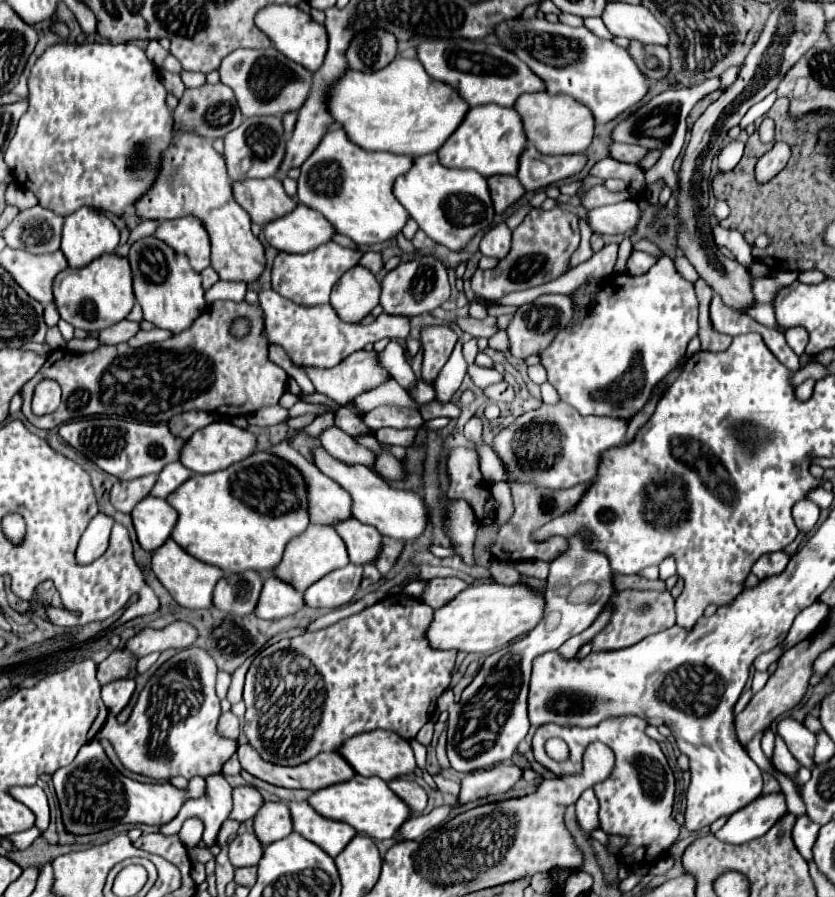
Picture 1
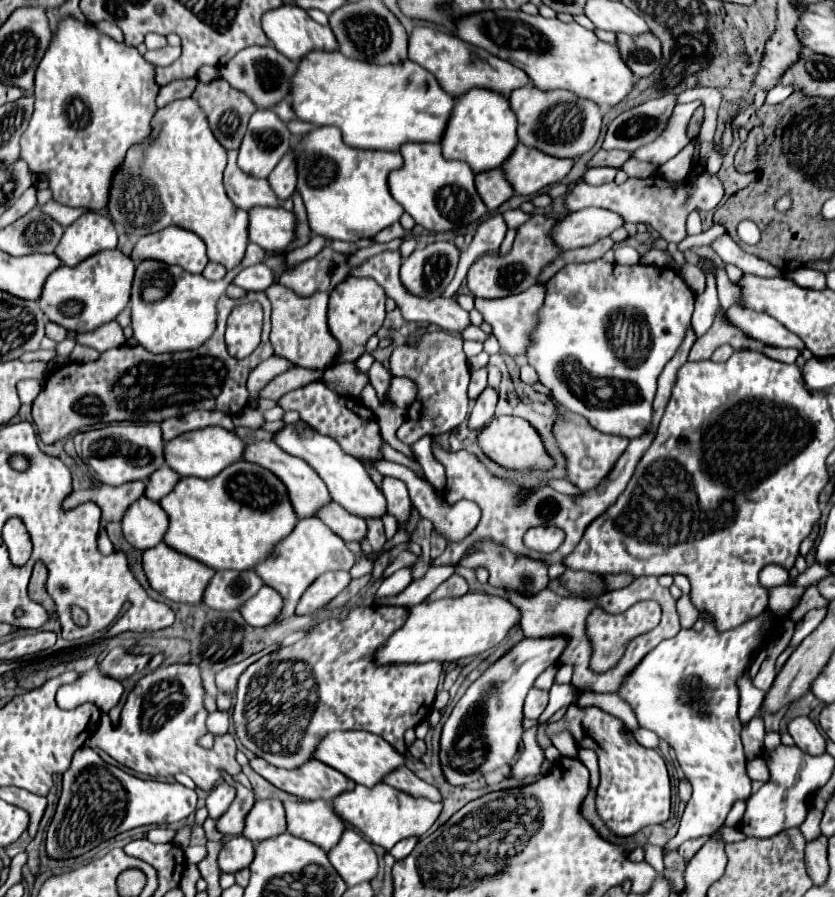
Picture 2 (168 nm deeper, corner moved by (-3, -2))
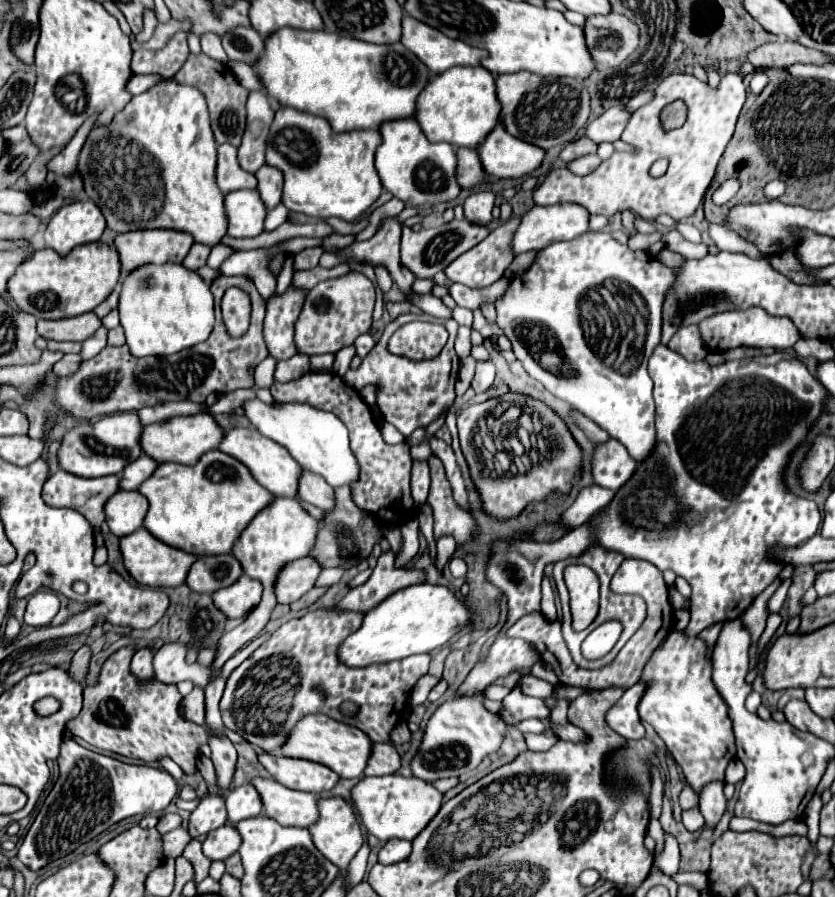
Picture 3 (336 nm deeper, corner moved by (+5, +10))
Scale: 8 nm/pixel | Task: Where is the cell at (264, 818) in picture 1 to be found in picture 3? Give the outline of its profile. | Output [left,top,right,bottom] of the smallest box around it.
[224,784,262,824]

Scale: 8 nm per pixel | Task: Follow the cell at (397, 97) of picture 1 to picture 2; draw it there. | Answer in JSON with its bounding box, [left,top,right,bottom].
[292,54,454,150]

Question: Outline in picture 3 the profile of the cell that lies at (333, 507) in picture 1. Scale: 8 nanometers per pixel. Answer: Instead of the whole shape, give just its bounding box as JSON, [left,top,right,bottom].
[220,428,302,498]

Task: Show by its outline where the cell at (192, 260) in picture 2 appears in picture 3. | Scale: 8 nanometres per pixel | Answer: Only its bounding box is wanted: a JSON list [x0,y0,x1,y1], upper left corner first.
[114,230,194,274]

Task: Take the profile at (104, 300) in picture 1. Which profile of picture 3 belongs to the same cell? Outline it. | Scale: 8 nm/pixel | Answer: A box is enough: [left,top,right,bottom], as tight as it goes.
[8,242,120,320]

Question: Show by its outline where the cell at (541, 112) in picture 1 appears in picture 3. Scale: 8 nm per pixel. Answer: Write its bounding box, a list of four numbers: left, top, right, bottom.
[496,70,590,150]

